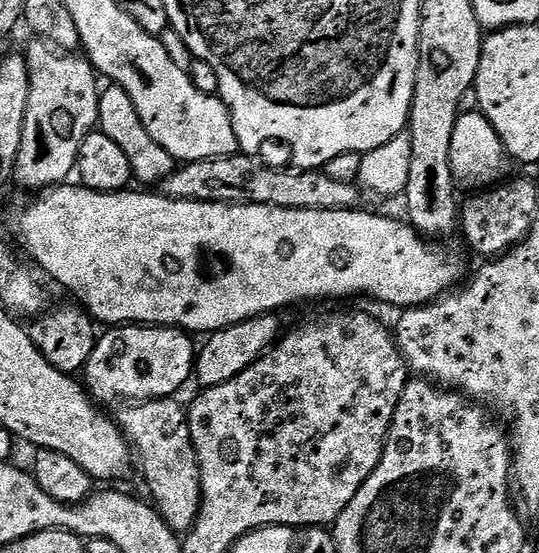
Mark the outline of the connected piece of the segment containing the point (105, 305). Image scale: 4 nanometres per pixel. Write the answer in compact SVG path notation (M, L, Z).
M61 184L55 188L49 188L43 192L37 193L36 198L29 206L24 206L16 214L16 234L20 237L20 242L24 245L24 250L61 286L64 290L69 290L73 294L75 301L79 303L83 309L87 310L92 315L97 323L103 324L105 327L111 328L114 326L123 326L125 324L135 324L137 326L174 326L185 332L195 332L201 336L207 336L213 330L221 330L222 328L230 328L239 322L245 322L251 318L257 318L263 314L280 312L283 306L292 306L295 302L308 302L311 298L352 298L355 294L365 294L368 298L377 298L380 302L385 302L388 306L400 306L399 308L411 308L413 306L426 306L430 302L436 301L437 298L449 293L461 281L460 277L464 274L464 262L450 250L445 253L438 250L431 241L425 240L407 221L399 222L396 218L383 218L380 214L367 214L364 208L354 210L291 210L290 208L278 208L277 206L263 206L262 204L249 204L249 206L233 206L227 202L191 202L190 200L174 200L173 198L165 198L160 192L144 192L148 194L132 194L133 192L121 192L119 194L100 194L97 190L86 190L79 184Z

